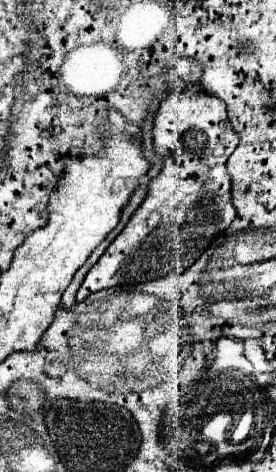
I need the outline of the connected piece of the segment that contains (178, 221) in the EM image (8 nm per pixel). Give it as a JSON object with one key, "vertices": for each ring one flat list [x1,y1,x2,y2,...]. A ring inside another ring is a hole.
{"vertices":[[202,90,170,94,156,112,152,136,154,150,164,158,164,168,150,180,148,194,126,228,86,274,76,302,106,288,144,284,188,270,236,216,230,202,232,192,226,160,236,150,240,138,232,128,226,116,226,104,220,98]]}

